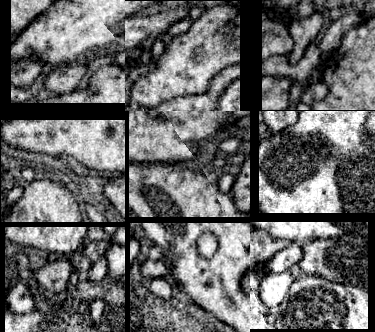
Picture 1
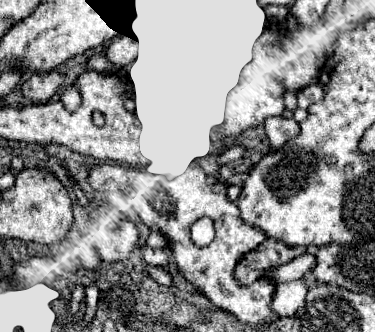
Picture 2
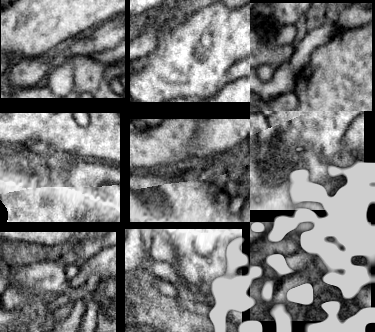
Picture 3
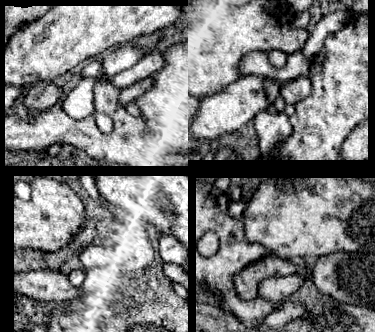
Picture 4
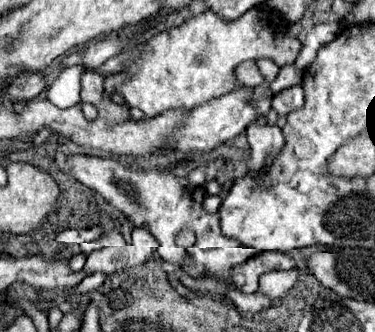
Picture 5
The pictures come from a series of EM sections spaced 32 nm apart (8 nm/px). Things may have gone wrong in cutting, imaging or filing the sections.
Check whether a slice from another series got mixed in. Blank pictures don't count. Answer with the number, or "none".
none

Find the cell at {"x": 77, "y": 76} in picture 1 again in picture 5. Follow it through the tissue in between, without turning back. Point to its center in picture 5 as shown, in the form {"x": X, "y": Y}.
{"x": 27, "y": 88}

